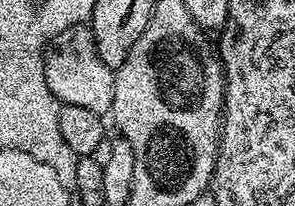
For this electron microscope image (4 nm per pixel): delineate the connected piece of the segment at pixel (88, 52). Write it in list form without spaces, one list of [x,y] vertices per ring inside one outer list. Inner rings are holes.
[[[87,24],[72,25],[54,35],[44,51],[44,63],[50,70],[48,83],[54,87],[57,98],[74,99],[75,104],[101,115],[111,110],[114,103],[114,71],[98,59],[94,35]],[[72,68],[80,69],[80,74],[72,73]]]

